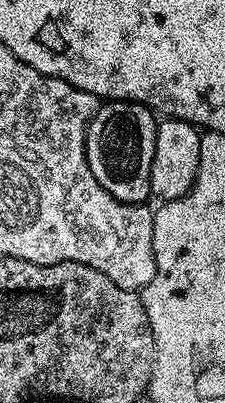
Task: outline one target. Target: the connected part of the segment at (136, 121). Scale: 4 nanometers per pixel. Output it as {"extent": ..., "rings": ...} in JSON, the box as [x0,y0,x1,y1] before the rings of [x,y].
{"extent":[85,100,157,203],"rings":[[[112,100],[98,105],[97,113],[89,121],[85,133],[87,164],[95,180],[99,180],[115,200],[144,203],[150,197],[151,160],[155,158],[157,124],[154,111],[147,107],[137,102]]]}

